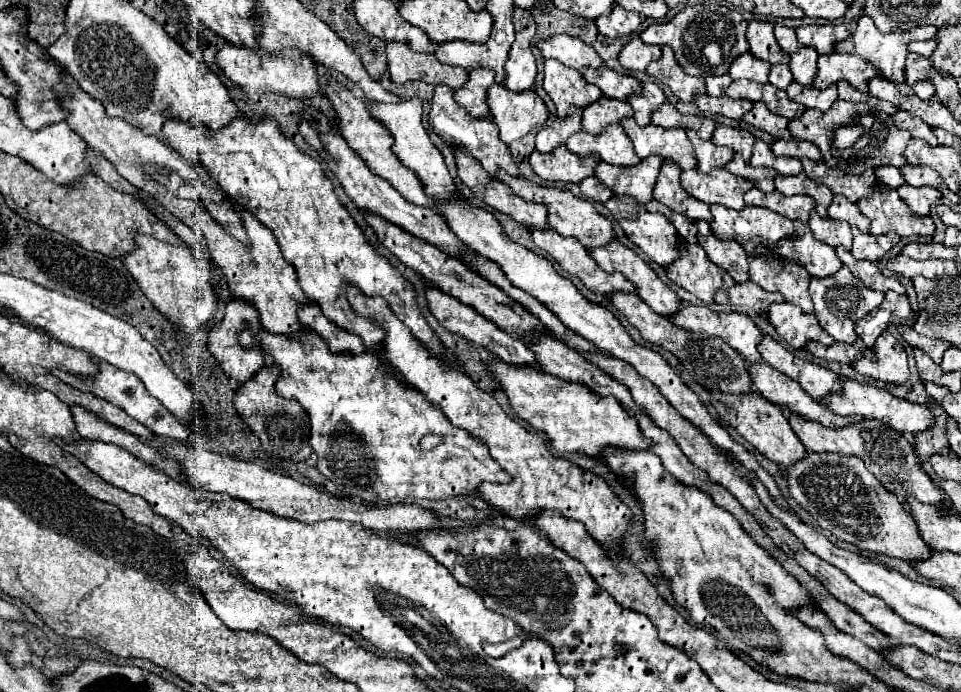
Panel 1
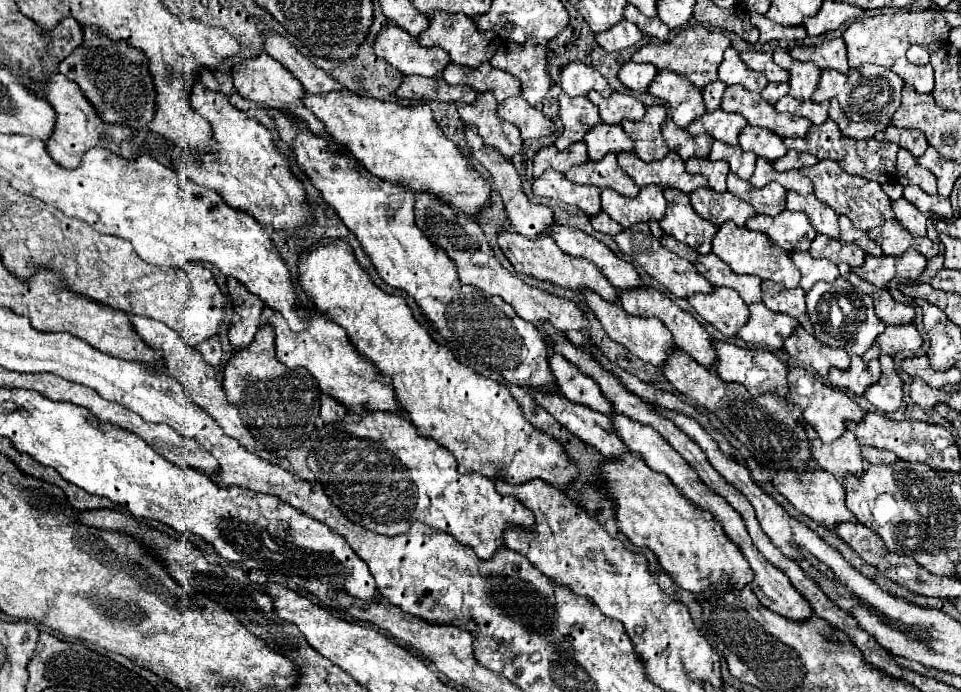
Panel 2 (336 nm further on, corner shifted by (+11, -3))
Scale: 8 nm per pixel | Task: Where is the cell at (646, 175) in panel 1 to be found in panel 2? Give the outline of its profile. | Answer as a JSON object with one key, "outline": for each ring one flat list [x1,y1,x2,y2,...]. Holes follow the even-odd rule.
{"outline":[[656,185,640,189,638,197,634,199,622,197,612,189,604,189,602,211,622,227,632,227,634,223,646,223,650,219,660,221,666,213,666,199,662,195,662,189,658,189]]}

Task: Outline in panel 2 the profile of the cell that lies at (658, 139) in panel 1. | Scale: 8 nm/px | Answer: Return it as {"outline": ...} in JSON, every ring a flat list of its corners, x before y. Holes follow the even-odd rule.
{"outline":[[674,151,668,153,668,157,664,157,662,161,652,161,652,163,638,159,634,153,620,153,618,165,638,187,646,187,646,185,658,185,660,189,672,187,690,195,694,193,694,189,708,185,706,177,686,173,684,161]]}

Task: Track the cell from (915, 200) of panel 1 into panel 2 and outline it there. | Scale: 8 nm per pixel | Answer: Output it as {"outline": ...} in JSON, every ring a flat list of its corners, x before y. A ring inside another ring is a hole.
{"outline":[[904,197,898,201,892,201,892,211,894,211,894,217,898,219,898,223,906,231,910,231,910,235,914,235,914,237,926,235,926,223,928,223,928,219,932,219,932,213,922,213,918,209,914,209,914,205,910,205,910,201,906,201]]}

